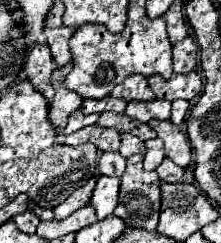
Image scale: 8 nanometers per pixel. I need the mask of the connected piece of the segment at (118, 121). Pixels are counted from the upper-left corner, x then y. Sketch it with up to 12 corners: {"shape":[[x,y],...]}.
{"shape":[[101,113],[97,125],[119,133],[141,127],[121,113]]}

